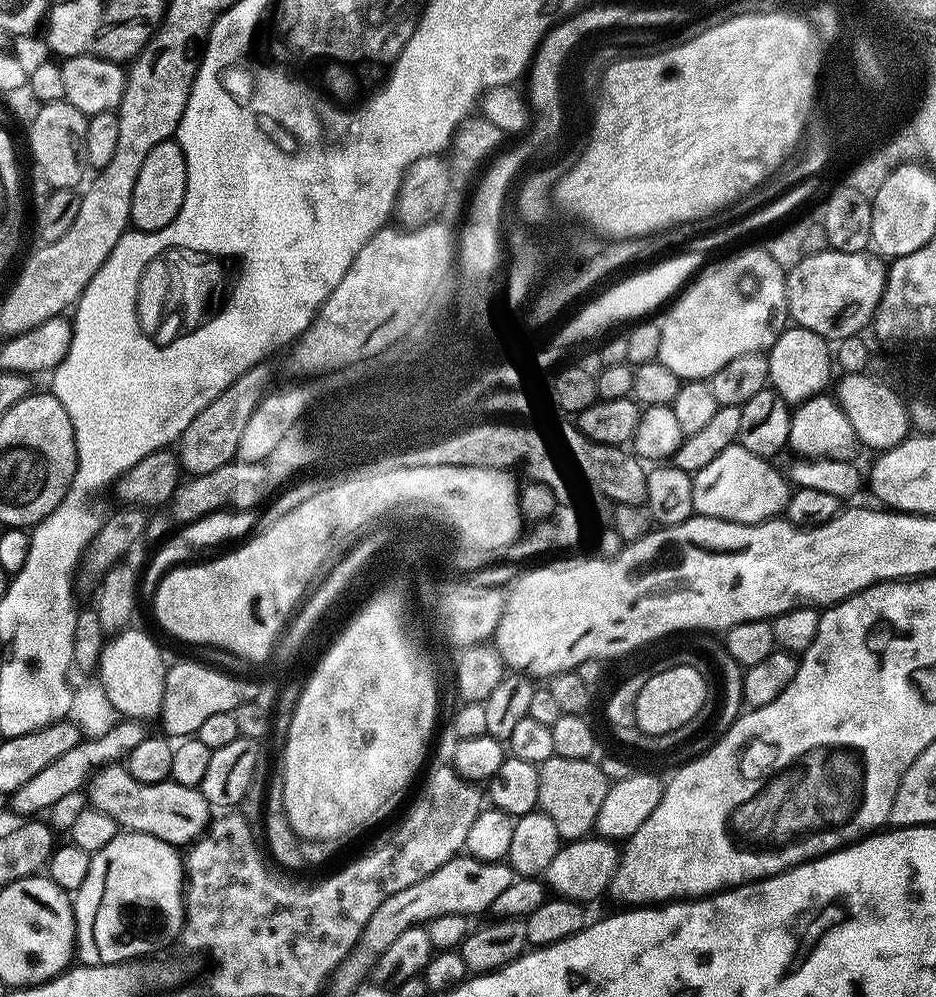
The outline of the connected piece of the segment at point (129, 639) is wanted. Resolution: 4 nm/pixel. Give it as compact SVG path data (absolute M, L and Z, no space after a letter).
M125 630L107 641L100 655L98 681L121 717L132 722L145 722L155 716L157 719L164 711L166 663L159 646L146 633L132 631Z

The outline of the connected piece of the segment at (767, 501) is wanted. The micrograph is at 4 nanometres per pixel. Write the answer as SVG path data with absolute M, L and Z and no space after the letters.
M739 442L722 450L710 466L702 466L692 476L693 513L735 524L762 524L779 517L787 509L790 484L782 472L768 464L765 457L750 454Z

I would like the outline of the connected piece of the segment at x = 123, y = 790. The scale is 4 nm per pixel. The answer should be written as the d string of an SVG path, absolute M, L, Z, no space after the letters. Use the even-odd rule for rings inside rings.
M124 766L100 769L104 776L100 776L100 792L96 792L96 800L100 800L98 810L110 814L121 829L145 832L177 846L191 845L204 835L210 823L210 805L199 788L175 784L170 778L157 784L139 784ZM104 796L108 796L108 800L104 800Z

